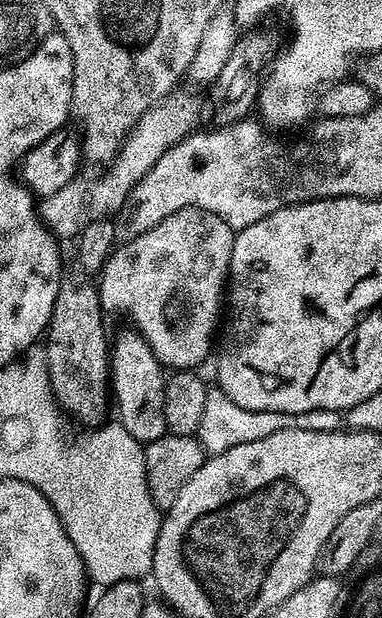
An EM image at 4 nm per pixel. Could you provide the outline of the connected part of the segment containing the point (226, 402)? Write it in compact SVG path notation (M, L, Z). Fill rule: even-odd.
M210 388L207 392L207 404L203 408L203 420L199 420L196 437L201 447L210 455L222 454L224 450L235 448L251 440L263 440L271 432L283 428L303 428L304 430L336 430L342 425L343 418L335 410L312 410L302 414L280 414L279 412L255 412L244 410L235 404L220 388Z

